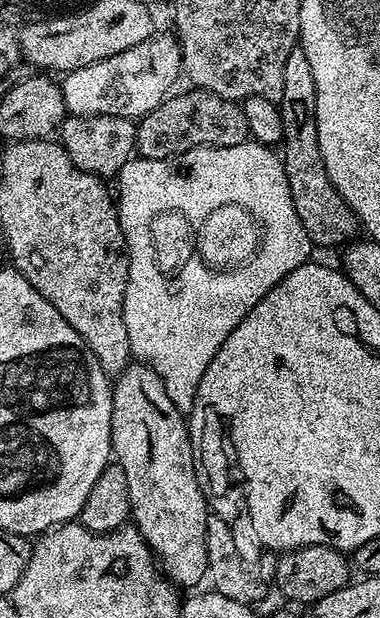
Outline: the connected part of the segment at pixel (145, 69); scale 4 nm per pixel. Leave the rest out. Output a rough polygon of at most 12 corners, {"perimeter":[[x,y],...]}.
{"perimeter":[[151,38],[62,76],[72,115],[138,121],[181,75],[179,40]]}

